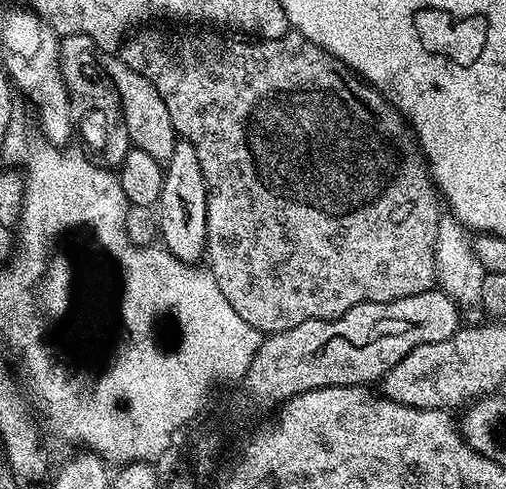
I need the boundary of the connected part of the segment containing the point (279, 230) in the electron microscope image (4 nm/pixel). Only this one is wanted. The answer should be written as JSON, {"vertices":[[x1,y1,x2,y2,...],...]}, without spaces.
{"vertices":[[290,31,284,37,269,41,236,40,240,41,227,41,224,37,208,37,203,41,200,37,175,37,172,33,140,33,137,37,129,36,118,50,119,57,130,68,138,71,146,79,150,79,150,83,158,91,158,95,162,95,162,103,166,103,166,111,170,111,170,123,174,123,177,134,183,140,189,141,194,147,194,151,198,151,198,163,202,163,202,179,206,179,206,227,208,228,206,262,208,261,209,265,207,268,218,283,222,295,226,295,230,307,234,307,234,311,238,311,238,315,242,315,242,319,246,319,246,323,250,323,250,327,254,327,261,335,271,335,286,331,290,327,298,327,298,323,306,323,310,319,329,321,335,317,341,317,343,313,350,311,350,307,358,307,367,301,386,303,394,299,406,299,410,295,429,292,436,285,436,236,438,235,438,223,442,216,442,210,440,210,440,205,442,209,442,198,436,184,432,182,428,162,425,161,424,155,420,151,415,133,404,120,404,114,399,113,377,89,373,89,371,85,361,80,344,62,339,61,336,57,331,57,326,50,310,43,310,39,306,39,300,33]]}

